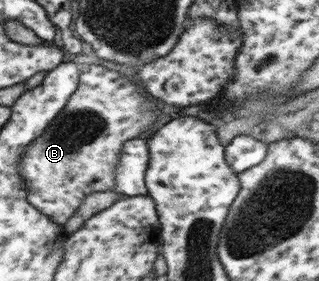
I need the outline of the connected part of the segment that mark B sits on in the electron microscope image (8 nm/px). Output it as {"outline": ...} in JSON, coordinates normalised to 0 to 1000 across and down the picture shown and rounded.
{"outline":[[[317,231],[263,238],[260,270],[248,270],[248,327],[223,342],[223,370],[185,395],[103,509],[78,520],[56,569],[53,616],[69,633],[82,712],[179,801],[226,769],[270,690],[351,676],[379,516],[473,463],[502,399],[455,324],[429,335],[404,278],[323,249]]]}

